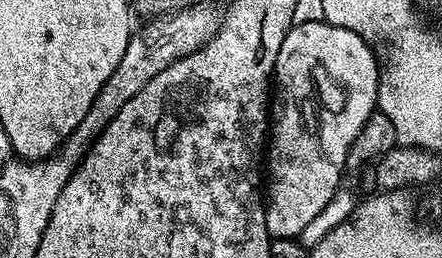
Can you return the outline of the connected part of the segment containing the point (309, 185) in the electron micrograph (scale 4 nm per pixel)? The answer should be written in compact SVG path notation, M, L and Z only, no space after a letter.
M315 18L307 24L301 22L295 23L291 27L290 33L284 38L284 46L280 46L280 54L276 58L276 66L272 77L273 83L278 84L282 89L276 92L276 115L272 120L272 143L268 148L268 199L266 200L266 225L268 226L268 234L274 240L293 240L298 238L304 226L308 222L312 222L312 218L316 218L318 214L338 192L340 185L343 183L342 172L347 171L346 155L352 146L352 142L356 142L356 134L360 134L360 130L364 130L364 122L368 122L368 118L376 110L378 103L378 78L380 75L380 64L374 61L374 52L369 43L363 40L361 36L356 35L352 30L344 30L337 28L331 24L323 22L321 19Z

